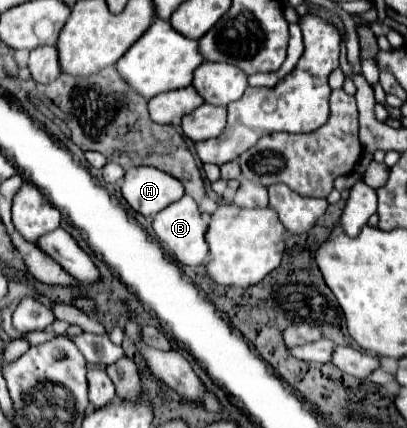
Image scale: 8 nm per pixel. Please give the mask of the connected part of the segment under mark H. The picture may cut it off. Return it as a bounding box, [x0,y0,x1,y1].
[121,166,183,216]

